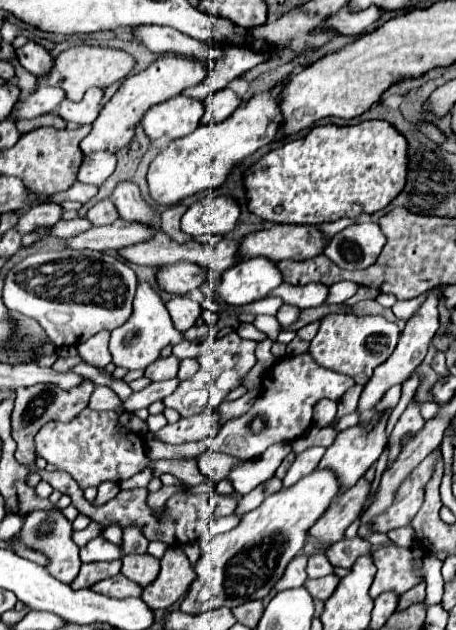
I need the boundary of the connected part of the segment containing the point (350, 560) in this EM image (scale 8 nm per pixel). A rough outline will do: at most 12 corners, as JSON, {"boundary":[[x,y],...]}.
{"boundary":[[362,538],[340,540],[330,548],[332,566],[352,568],[358,556],[372,554]]}

